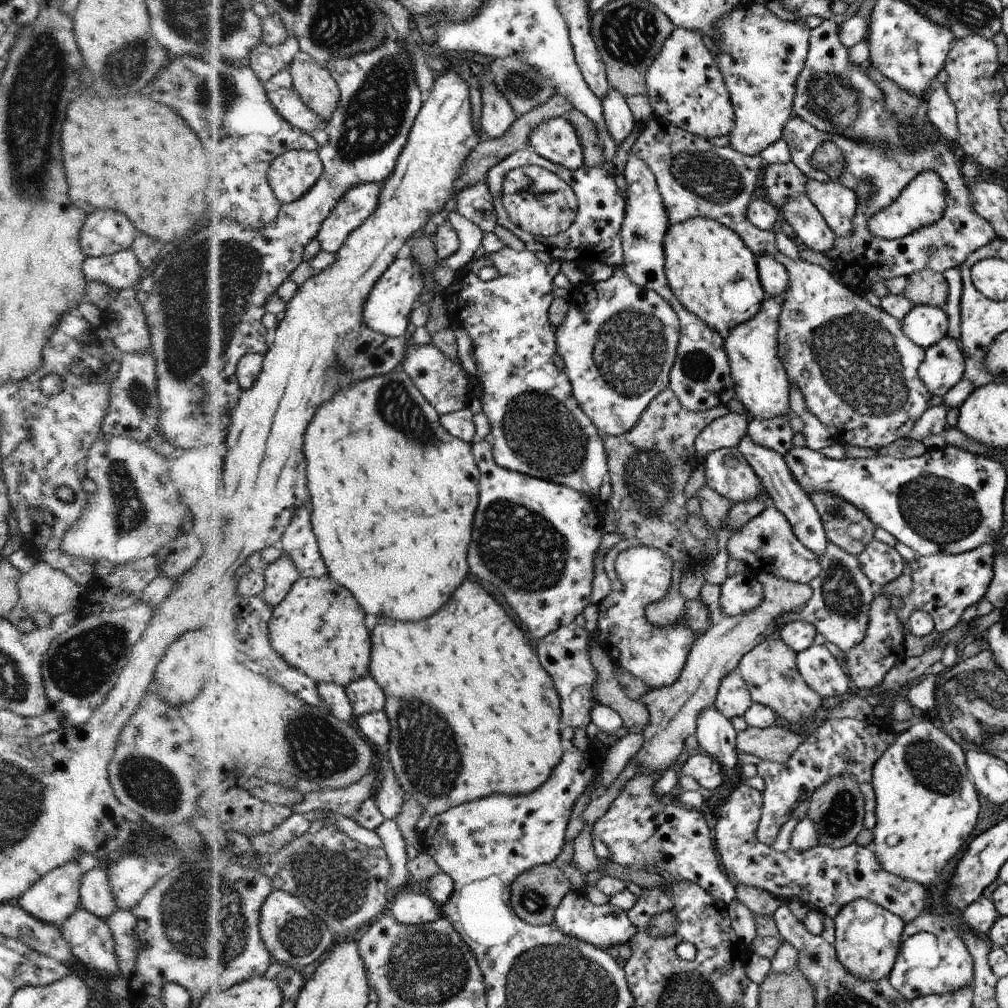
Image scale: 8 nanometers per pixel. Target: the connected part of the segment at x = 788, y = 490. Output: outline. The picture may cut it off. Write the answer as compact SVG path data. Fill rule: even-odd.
M744 436L744 438L740 440L740 444L738 444L737 448L745 455L750 466L752 466L753 470L757 473L758 478L762 480L764 490L768 492L769 504L776 506L777 509L789 519L797 537L805 543L815 555L824 556L824 554L826 554L826 548L828 548L829 540L825 534L818 509L812 504L812 500L810 500L806 492L800 488L794 476L790 474L790 470L788 470L788 465L783 455L774 452L774 450L770 450L770 448L766 448L766 446L756 444L750 436Z

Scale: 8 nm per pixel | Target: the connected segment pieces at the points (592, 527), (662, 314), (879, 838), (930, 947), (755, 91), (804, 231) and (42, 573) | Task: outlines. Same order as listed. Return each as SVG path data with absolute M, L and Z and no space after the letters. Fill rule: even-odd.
M483 439L480 442L474 442L474 458L478 458L478 468L481 471L480 482L480 504L477 505L476 516L474 517L474 546L470 546L470 572L472 576L476 576L478 580L484 578L484 582L490 582L492 586L496 586L502 596L506 598L508 606L518 614L518 620L522 622L522 626L528 630L530 640L538 640L544 638L548 634L556 632L560 626L568 626L584 612L586 604L590 604L590 592L592 592L592 558L596 558L596 550L600 548L600 538L602 538L602 530L598 524L598 512L596 506L599 502L588 494L582 494L573 488L556 484L555 482L532 477L526 474L520 474L516 471L510 471L502 466L498 466L497 461L493 458L493 446L489 439Z
M621 267L615 268L608 280L594 282L587 279L584 282L580 282L576 287L572 285L567 299L569 302L568 314L566 314L564 322L556 330L556 341L557 354L564 361L564 371L573 385L574 398L580 403L581 409L593 420L604 438L606 435L620 436L620 434L626 434L641 420L646 408L656 399L657 394L669 388L669 374L673 370L674 360L676 360L676 350L678 350L678 340L680 340L678 315L674 312L672 304L666 302L666 299L662 298L658 292L636 286Z
M924 719L896 735L897 740L878 758L873 768L876 821L869 824L873 831L871 848L886 871L918 884L932 884L944 872L948 862L958 856L964 842L972 834L980 812L966 762L970 749L947 734L938 721Z
M926 912L905 926L902 946L888 978L894 990L910 1002L921 996L940 996L971 986L975 969L972 952L944 916Z
M760 2L750 3L750 6L738 6L736 10L724 14L718 24L718 42L713 47L718 54L718 70L725 78L729 90L730 102L736 111L736 124L729 133L729 144L742 154L754 156L762 153L768 146L782 140L785 125L794 116L793 104L797 94L797 80L805 68L809 45L812 41L812 30L805 19L782 20L772 10L768 10Z
M806 194L790 198L790 202L786 202L780 209L780 217L792 226L802 247L821 254L834 248L834 242L837 241L836 232Z
M38 560L32 570L21 575L18 600L22 600L31 617L36 612L45 612L53 619L77 606L84 590L70 576Z

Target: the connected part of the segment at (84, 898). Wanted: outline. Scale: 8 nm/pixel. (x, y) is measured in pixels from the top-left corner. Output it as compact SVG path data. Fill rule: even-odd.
M100 863L82 876L79 890L79 907L107 921L114 912L114 895L110 888L107 865Z

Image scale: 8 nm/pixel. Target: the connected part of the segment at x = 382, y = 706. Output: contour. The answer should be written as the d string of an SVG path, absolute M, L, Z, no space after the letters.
M372 673L364 676L362 680L353 682L347 689L352 704L354 704L356 719L362 718L366 714L372 714L372 712L382 712L387 708L386 691L380 686L380 682L372 676Z

